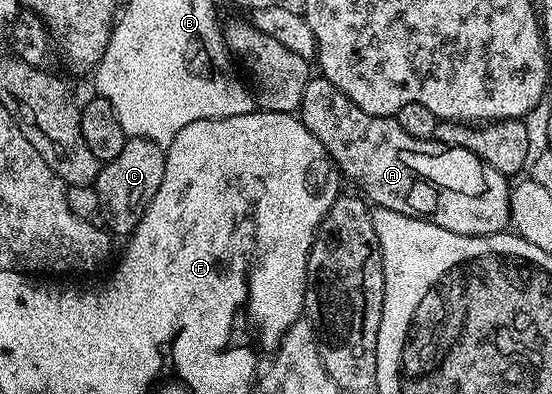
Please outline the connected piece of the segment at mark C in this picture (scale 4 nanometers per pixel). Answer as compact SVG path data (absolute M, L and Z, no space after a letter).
M128 138L125 148L117 155L117 160L100 165L99 174L95 177L94 187L99 197L99 208L102 211L106 229L112 235L130 236L137 228L149 200L161 188L161 176L165 172L165 150L147 138Z

